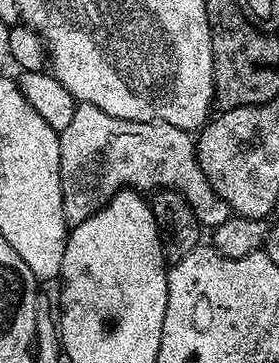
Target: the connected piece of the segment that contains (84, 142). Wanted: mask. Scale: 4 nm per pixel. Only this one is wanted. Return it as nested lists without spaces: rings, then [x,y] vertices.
[[[76,104],[69,127],[59,133],[61,147],[61,189],[63,210],[68,226],[74,227],[89,219],[102,205],[107,205],[120,189],[154,191],[178,189],[186,197],[200,226],[216,229],[233,214],[209,187],[201,163],[197,163],[195,141],[185,129],[160,121],[117,119],[101,107]]]

